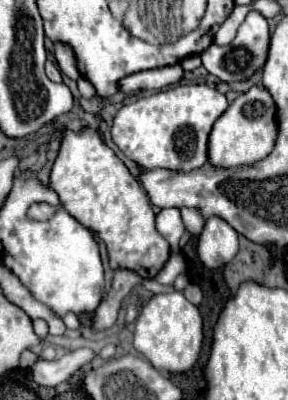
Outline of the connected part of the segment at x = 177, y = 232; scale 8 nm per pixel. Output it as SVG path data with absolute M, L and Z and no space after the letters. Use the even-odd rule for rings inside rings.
M162 208L156 214L156 228L170 242L170 246L176 248L184 234L184 222L180 216L180 208Z

